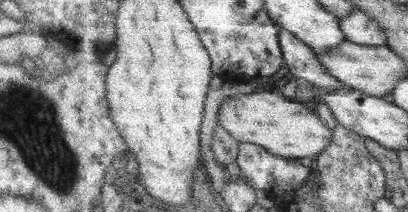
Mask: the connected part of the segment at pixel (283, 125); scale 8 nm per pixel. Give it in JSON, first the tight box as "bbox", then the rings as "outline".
{"bbox":[218,91,333,159],"outline":[[[269,91],[227,98],[219,109],[218,123],[240,143],[257,144],[283,158],[313,159],[333,141],[333,131],[322,123],[315,110],[308,109],[304,103],[295,99]]]}

